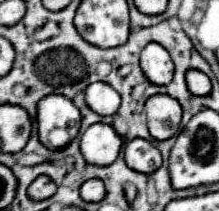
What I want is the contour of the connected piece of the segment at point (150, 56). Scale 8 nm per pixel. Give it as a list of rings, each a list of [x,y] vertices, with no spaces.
[[[152,42],[140,54],[140,66],[152,84],[170,84],[174,76],[174,62],[166,48]]]

